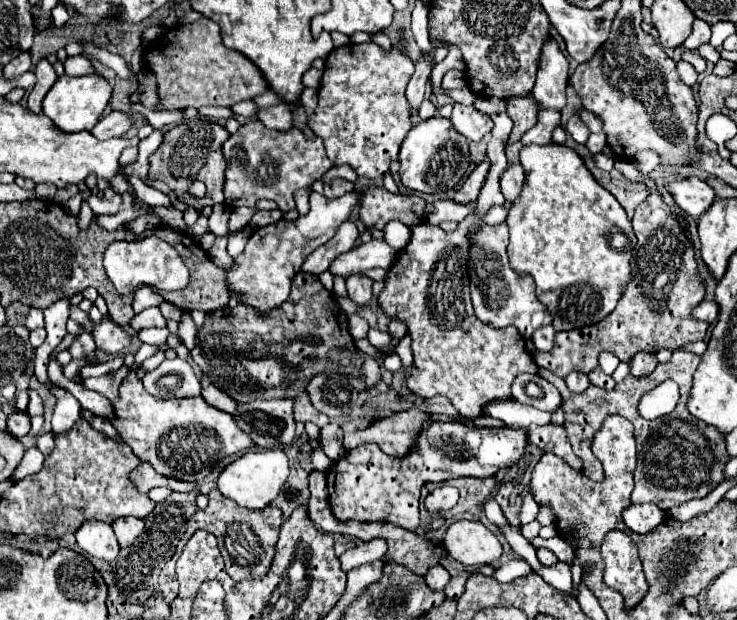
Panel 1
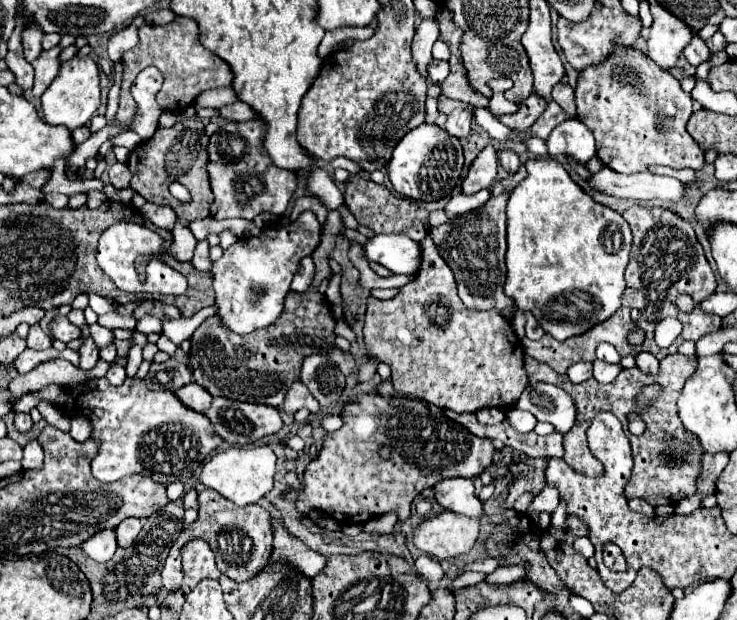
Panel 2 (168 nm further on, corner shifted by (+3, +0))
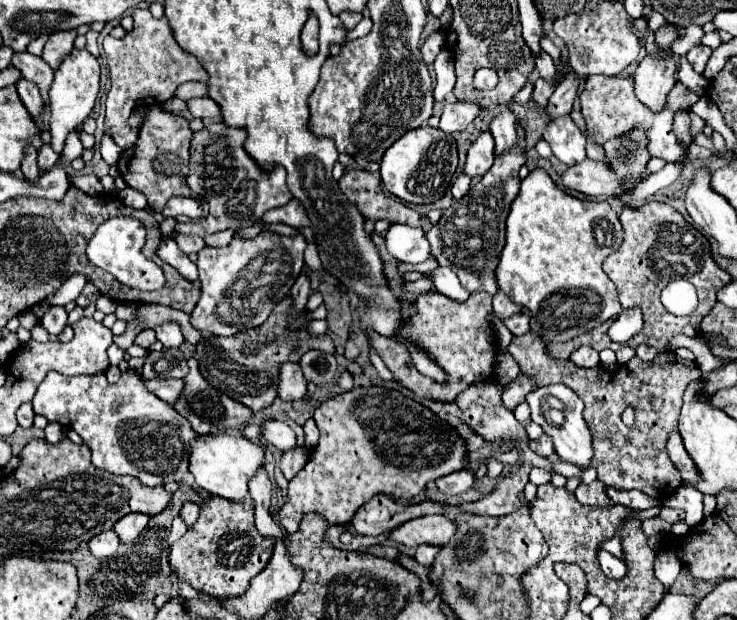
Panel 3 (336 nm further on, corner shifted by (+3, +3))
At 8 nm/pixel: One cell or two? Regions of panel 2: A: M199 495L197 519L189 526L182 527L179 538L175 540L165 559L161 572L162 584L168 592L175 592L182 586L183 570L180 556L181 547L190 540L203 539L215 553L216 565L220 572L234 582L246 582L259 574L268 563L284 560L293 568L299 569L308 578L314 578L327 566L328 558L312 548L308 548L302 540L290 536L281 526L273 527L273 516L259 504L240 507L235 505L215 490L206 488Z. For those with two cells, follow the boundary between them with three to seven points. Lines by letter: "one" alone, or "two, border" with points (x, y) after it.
A: two, border (274, 528), (272, 532), (272, 554), (269, 559), (271, 561)

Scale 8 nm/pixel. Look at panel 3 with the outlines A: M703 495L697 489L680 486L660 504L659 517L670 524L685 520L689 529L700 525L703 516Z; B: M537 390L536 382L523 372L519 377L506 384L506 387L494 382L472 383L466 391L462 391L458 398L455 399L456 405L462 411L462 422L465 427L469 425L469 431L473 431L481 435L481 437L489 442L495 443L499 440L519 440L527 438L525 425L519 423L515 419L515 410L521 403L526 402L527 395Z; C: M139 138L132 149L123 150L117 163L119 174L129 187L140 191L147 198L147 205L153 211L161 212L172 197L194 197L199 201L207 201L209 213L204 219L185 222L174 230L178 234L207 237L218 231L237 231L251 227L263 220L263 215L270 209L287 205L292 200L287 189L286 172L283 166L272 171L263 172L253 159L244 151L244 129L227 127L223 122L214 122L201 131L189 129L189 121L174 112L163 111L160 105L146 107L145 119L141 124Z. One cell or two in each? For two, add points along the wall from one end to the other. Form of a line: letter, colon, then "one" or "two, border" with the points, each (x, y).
A: two, border (662, 506), (667, 505), (681, 508), (685, 513), (684, 519)
B: two, border (504, 388), (501, 393), (502, 403), (508, 409), (514, 411)
C: two, border (193, 132), (189, 141), (188, 171), (185, 175), (186, 185), (192, 196)

